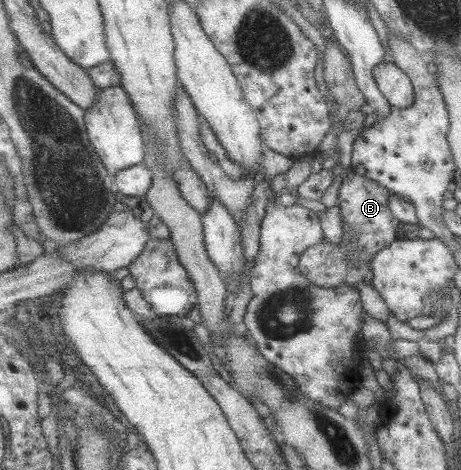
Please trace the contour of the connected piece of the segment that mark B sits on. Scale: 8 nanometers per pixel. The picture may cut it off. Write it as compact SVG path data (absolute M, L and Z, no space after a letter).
M350 171L340 187L337 204L341 206L347 227L342 243L332 243L326 237L322 243L312 245L301 260L301 267L312 283L326 290L339 290L344 284L359 287L364 281L374 283L374 268L370 266L370 261L400 239L398 231L402 222L392 212L392 193L391 189L380 185L379 181Z

